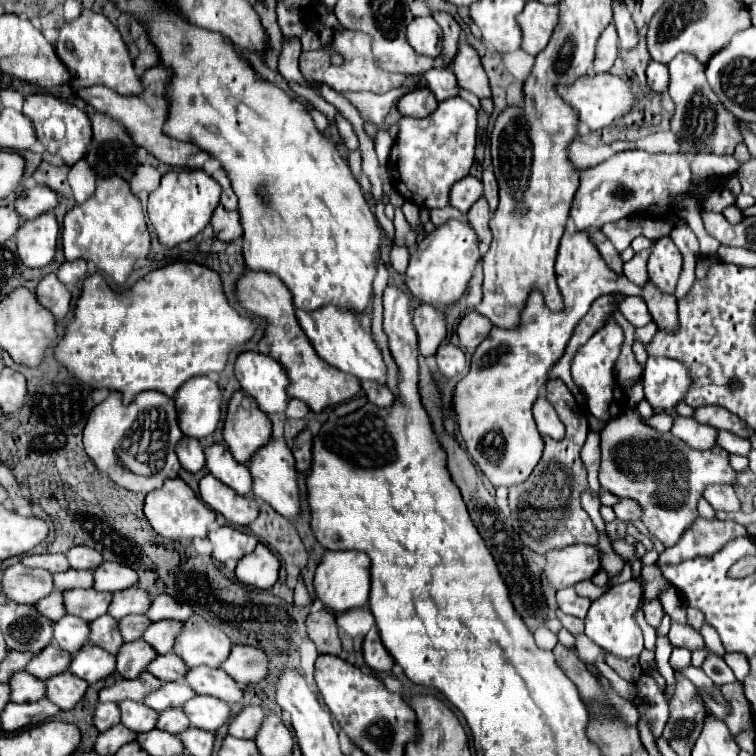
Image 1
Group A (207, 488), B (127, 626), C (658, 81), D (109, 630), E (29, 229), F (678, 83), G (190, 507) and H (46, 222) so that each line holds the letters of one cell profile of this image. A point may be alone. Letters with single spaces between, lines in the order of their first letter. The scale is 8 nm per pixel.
A
B
C
D
E H
F
G

